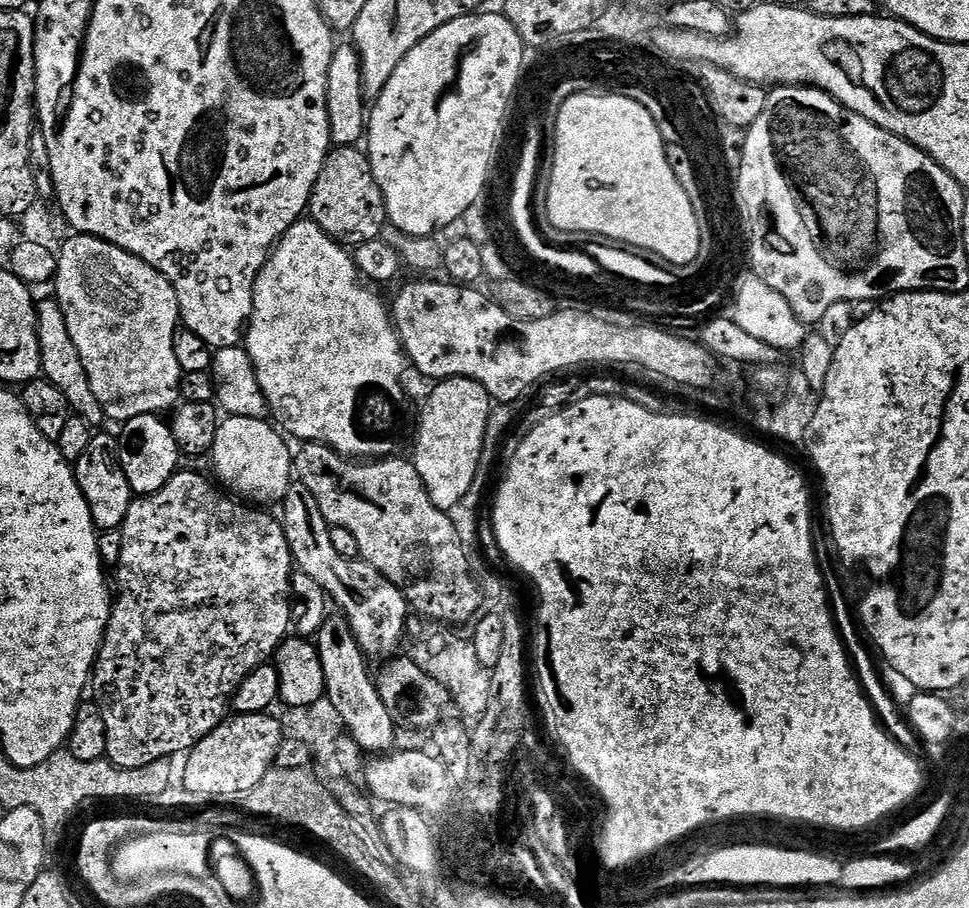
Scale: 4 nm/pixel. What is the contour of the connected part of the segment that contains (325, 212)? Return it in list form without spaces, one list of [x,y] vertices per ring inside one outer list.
[[[359,147],[336,148],[329,153],[322,174],[311,194],[309,217],[333,238],[344,238],[350,246],[379,239],[383,226],[389,221],[385,198],[373,176],[368,155]]]

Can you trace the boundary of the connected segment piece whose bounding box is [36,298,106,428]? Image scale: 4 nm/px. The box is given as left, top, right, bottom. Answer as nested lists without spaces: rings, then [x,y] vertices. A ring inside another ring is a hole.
[[[55,298],[44,301],[41,299],[36,305],[36,314],[43,377],[66,394],[67,402],[75,415],[83,418],[93,428],[98,428],[102,422],[105,423],[106,417],[101,403],[90,387],[85,366],[78,355],[78,350],[75,349],[74,342],[71,341],[70,330],[66,330],[66,318],[62,314],[59,302]]]

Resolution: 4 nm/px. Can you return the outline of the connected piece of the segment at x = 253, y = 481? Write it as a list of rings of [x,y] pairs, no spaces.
[[[241,416],[221,419],[214,446],[210,449],[212,464],[216,467],[215,479],[241,501],[251,502],[256,506],[279,505],[294,482],[293,449],[288,449],[289,441],[268,423],[267,419],[255,420]]]

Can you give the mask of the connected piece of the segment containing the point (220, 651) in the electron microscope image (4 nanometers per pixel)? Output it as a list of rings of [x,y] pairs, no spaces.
[[[177,471],[162,490],[158,490],[152,496],[133,499],[119,529],[122,536],[122,552],[114,573],[117,582],[120,583],[120,593],[117,591],[114,596],[112,613],[108,619],[108,628],[104,631],[104,641],[96,659],[90,688],[93,693],[96,691],[94,703],[100,708],[106,726],[107,759],[120,768],[142,767],[164,757],[176,758],[179,752],[187,753],[199,740],[206,738],[206,734],[213,732],[226,718],[238,686],[242,686],[244,679],[256,668],[269,663],[277,655],[277,649],[285,641],[292,627],[294,561],[290,546],[286,542],[283,523],[268,513],[271,511],[237,502],[231,495],[221,491],[211,479],[209,480],[196,472]]]

